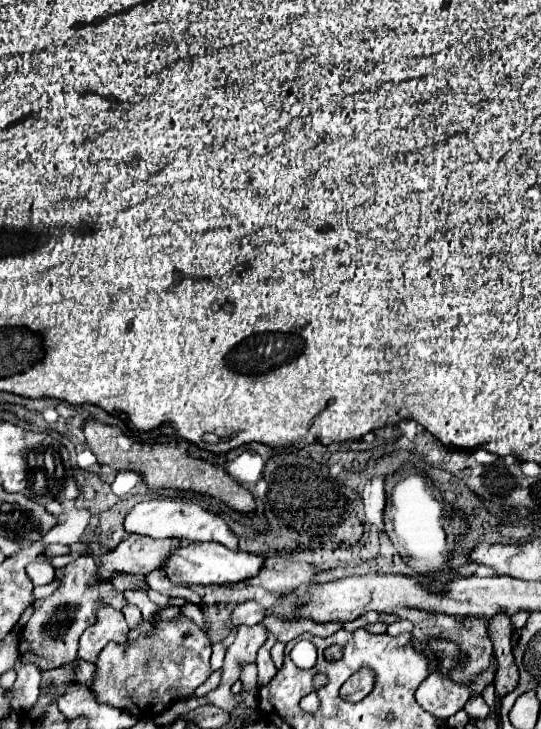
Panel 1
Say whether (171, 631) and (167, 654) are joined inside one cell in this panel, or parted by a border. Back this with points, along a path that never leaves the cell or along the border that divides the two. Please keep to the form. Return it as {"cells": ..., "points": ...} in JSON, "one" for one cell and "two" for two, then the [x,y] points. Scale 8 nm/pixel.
{"cells":"one","points":[[174,643]]}

